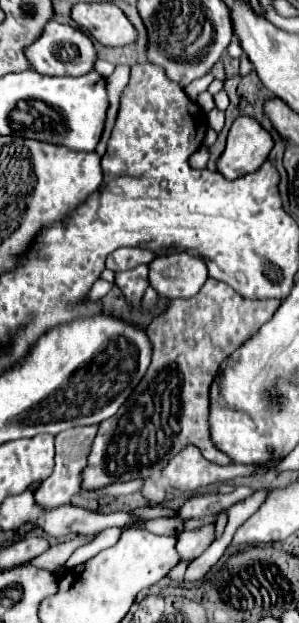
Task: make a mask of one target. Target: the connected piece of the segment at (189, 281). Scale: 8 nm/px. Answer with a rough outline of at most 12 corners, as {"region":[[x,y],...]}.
{"region":[[187,252],[157,256],[149,282],[163,298],[191,298],[207,278]]}

